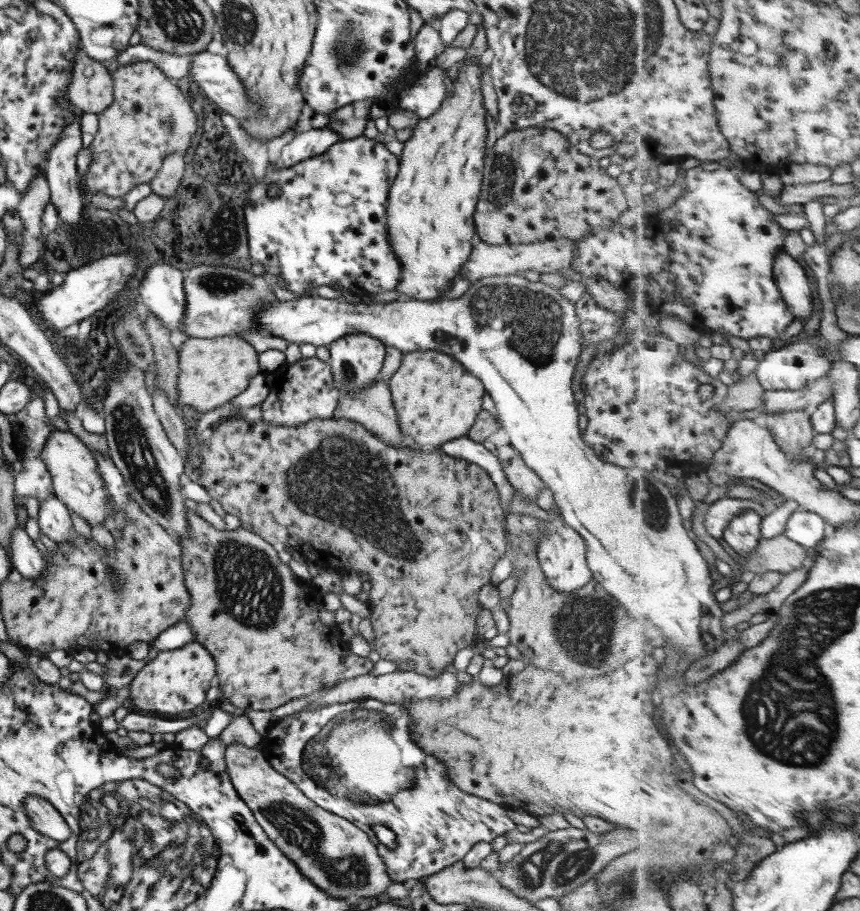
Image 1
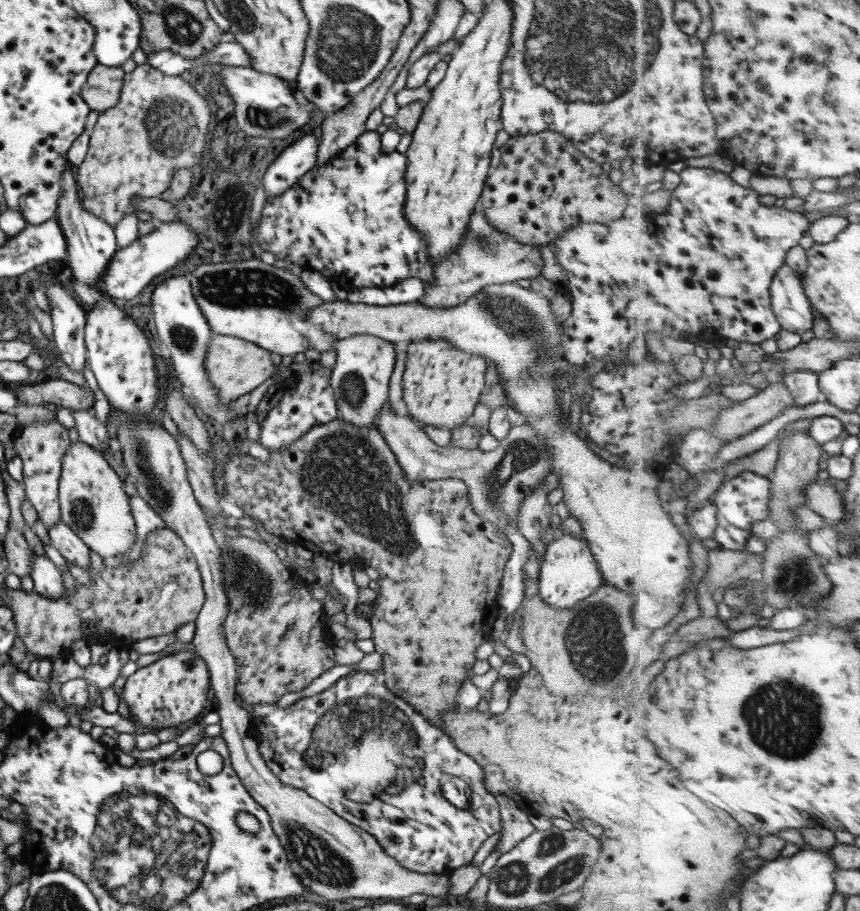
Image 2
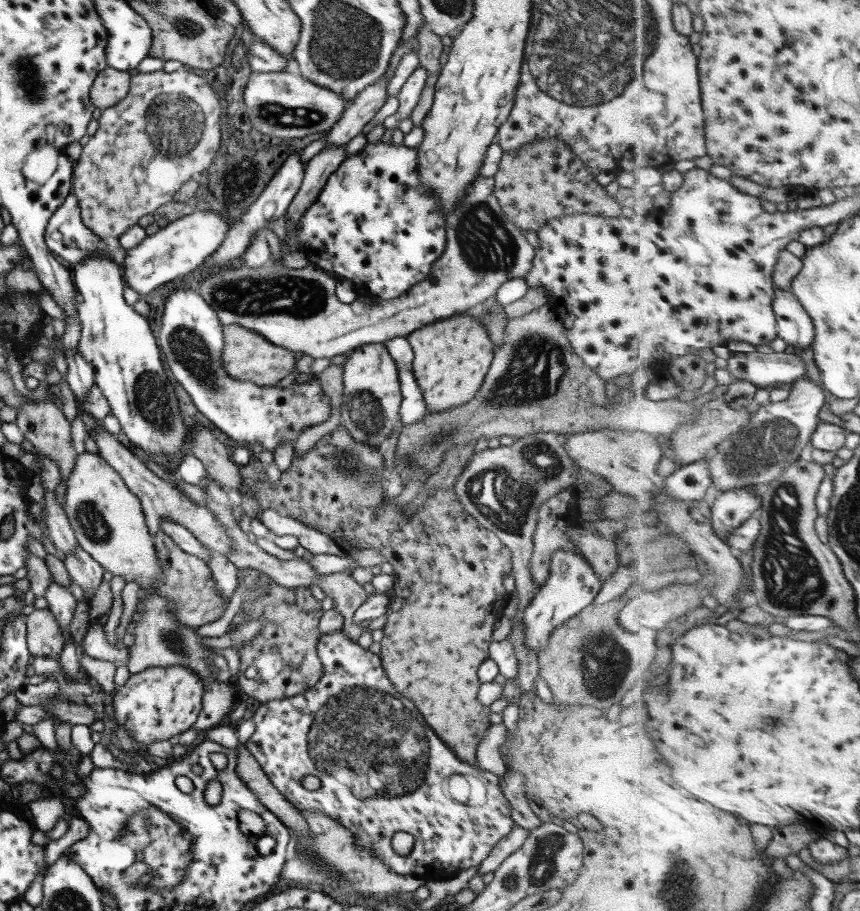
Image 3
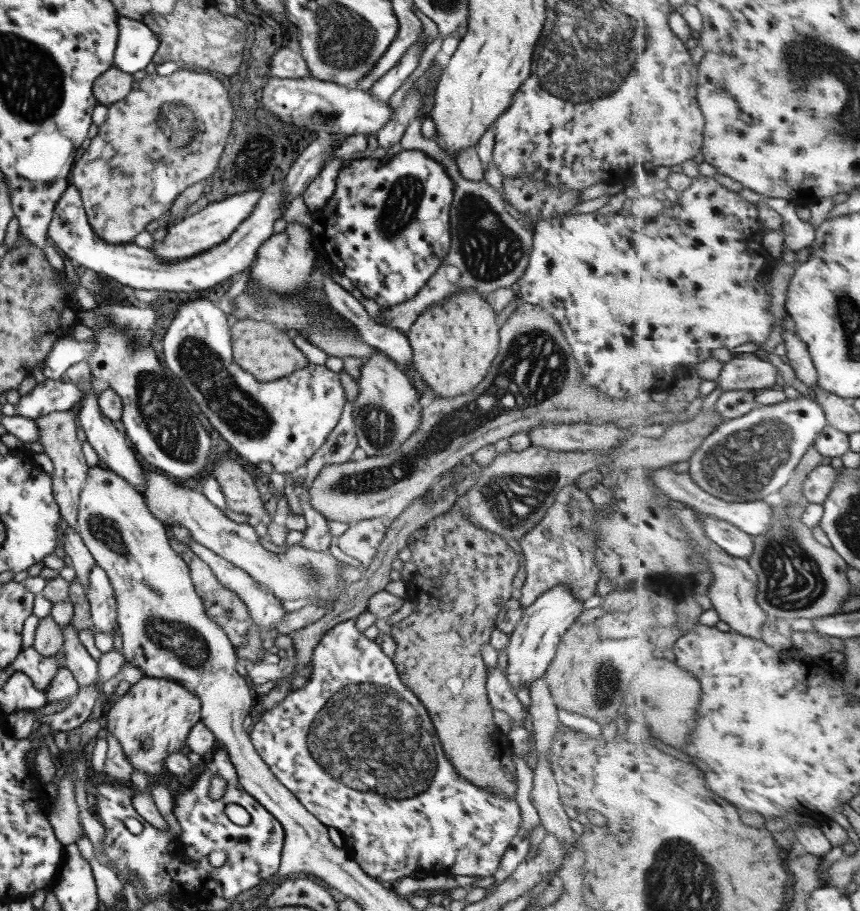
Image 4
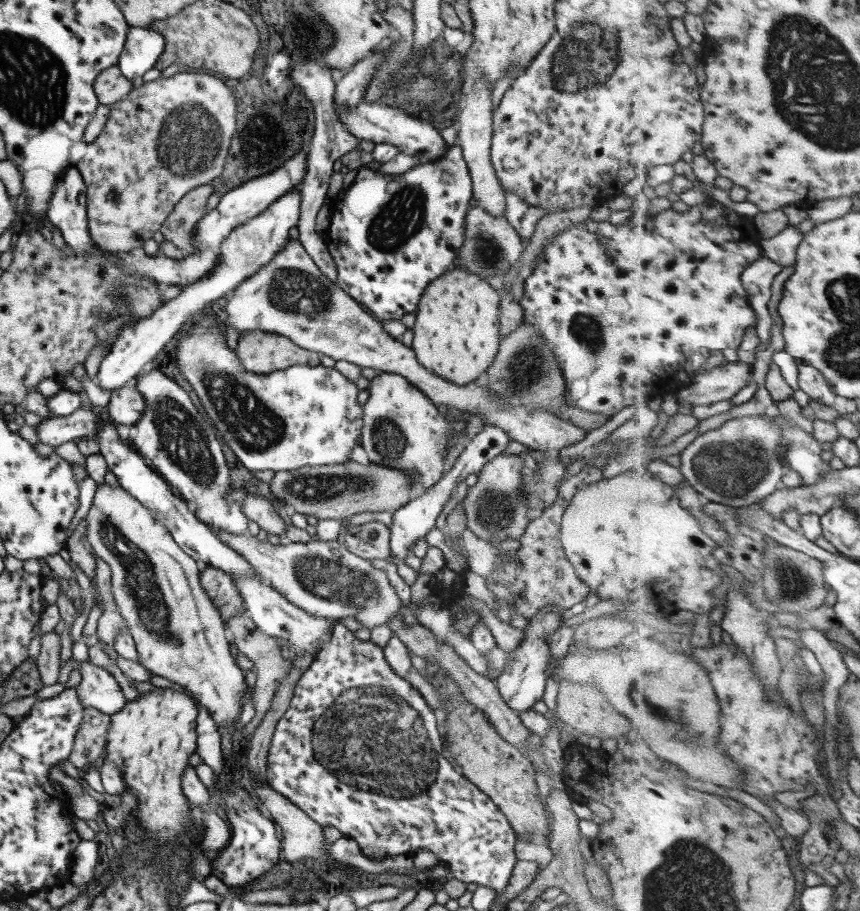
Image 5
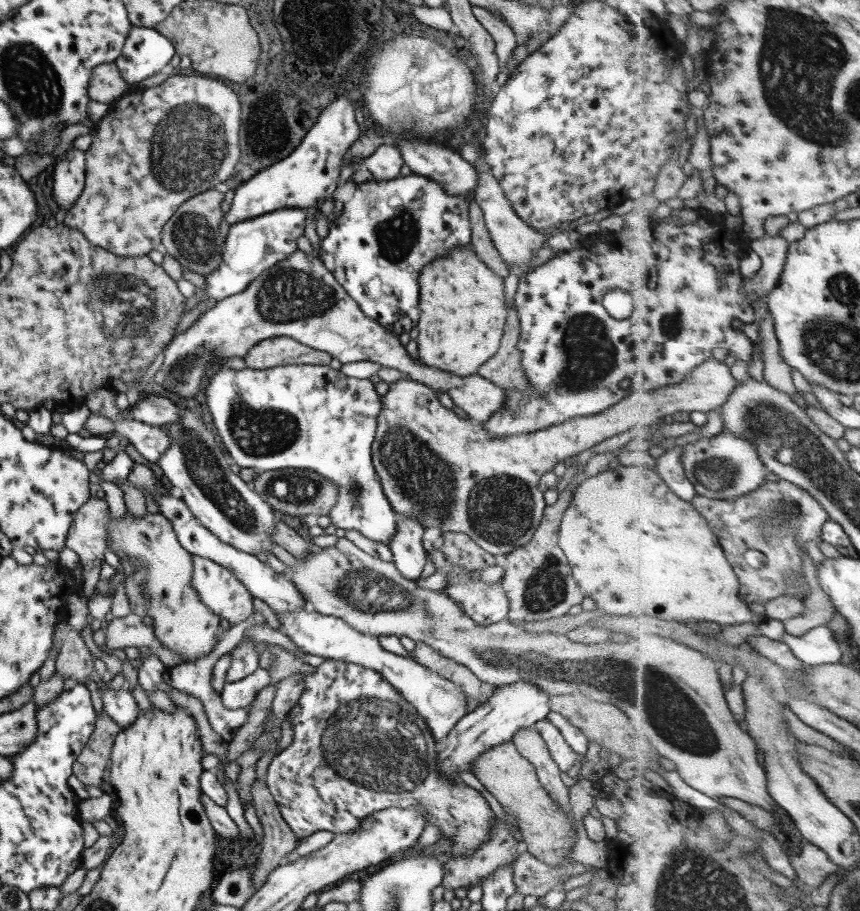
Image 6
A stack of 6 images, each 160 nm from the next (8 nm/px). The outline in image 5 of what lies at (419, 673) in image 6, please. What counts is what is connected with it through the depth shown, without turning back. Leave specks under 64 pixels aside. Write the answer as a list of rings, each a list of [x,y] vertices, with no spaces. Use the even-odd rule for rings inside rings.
[[[230,575],[230,579],[244,602],[246,616],[263,634],[268,637],[282,638],[287,641],[287,645],[301,653],[307,651],[315,654],[329,640],[331,629],[335,626],[336,620],[316,618],[307,614],[257,577]]]

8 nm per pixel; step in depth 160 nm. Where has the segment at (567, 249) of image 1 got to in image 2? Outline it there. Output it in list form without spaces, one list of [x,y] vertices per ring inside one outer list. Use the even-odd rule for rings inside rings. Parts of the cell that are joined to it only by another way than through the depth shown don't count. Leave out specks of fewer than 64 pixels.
[[[478,206],[470,214],[461,242],[441,262],[432,267],[434,280],[424,282],[424,293],[416,303],[431,308],[449,308],[481,291],[490,284],[510,283],[519,279],[531,279],[541,272],[543,260],[536,246],[523,245],[508,234],[499,232],[484,218]]]

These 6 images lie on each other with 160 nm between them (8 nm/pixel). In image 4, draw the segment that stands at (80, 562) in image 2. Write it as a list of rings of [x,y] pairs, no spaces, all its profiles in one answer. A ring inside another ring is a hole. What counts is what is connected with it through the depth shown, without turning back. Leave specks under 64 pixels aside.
[[[101,567],[87,575],[85,595],[89,603],[93,631],[103,631],[112,636],[113,630],[117,628],[116,600],[106,572]]]

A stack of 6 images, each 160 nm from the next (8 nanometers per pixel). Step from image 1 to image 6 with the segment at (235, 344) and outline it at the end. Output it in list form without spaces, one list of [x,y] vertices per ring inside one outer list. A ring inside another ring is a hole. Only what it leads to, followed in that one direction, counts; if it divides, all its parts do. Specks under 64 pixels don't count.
[[[288,337],[261,340],[243,356],[245,368],[264,370],[280,365],[307,364],[329,365],[330,355],[303,347],[298,341]]]

